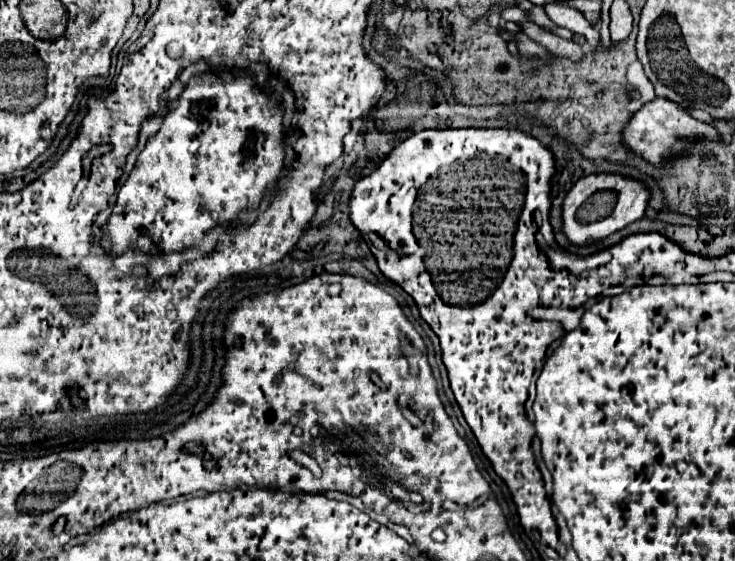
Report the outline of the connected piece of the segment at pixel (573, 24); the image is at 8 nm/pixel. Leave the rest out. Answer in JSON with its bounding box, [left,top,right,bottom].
[544,4,600,49]

